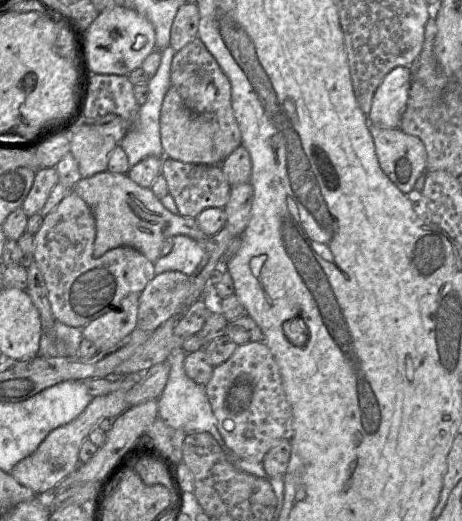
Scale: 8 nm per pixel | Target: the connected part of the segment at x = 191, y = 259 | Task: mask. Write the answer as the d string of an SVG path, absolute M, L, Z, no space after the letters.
M177 235L174 237L172 251L161 256L155 262L155 274L166 271L179 271L187 276L192 276L204 256L204 243L186 236Z

